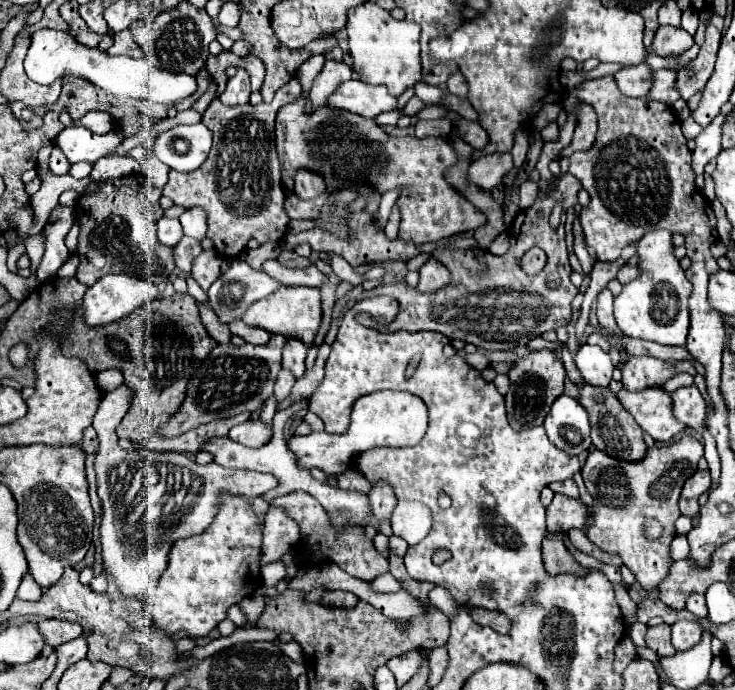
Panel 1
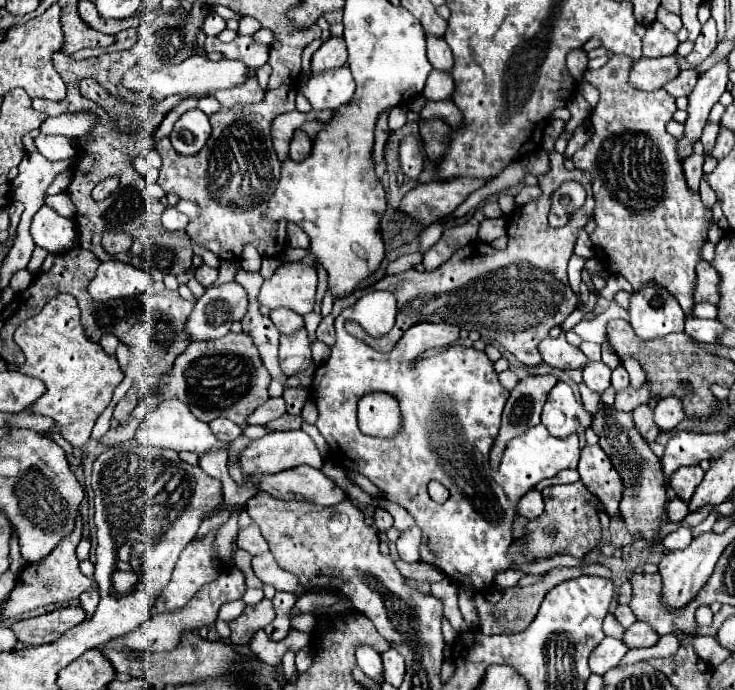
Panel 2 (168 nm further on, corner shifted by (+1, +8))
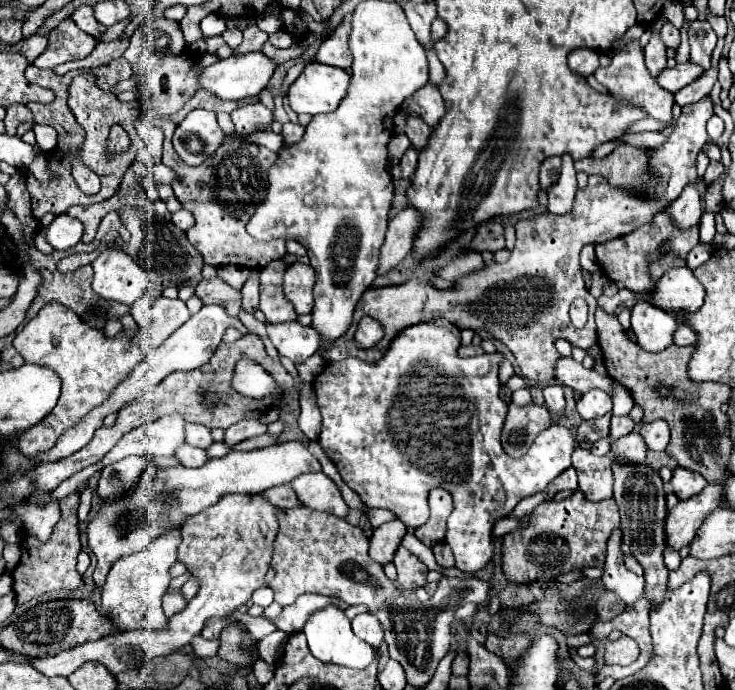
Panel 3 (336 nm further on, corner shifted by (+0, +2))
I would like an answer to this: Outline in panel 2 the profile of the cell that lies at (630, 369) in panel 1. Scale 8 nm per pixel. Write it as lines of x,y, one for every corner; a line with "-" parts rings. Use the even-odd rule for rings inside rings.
645,384
643,388
639,390
633,390
631,386
625,388
623,392
619,392
615,396
615,410
621,410
621,412
633,412
637,406
641,404
647,404
649,402
649,386

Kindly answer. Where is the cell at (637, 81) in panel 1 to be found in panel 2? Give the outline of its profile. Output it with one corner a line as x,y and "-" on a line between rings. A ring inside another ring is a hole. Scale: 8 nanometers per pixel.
675,56
665,58
639,58
631,70
631,84
639,90
653,92
663,88
669,80
673,80
681,72

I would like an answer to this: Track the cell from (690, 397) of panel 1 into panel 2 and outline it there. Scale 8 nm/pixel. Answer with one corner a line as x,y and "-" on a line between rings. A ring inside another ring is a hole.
667,398
657,402
653,414
655,414
653,420
661,432
673,430
685,416
685,412
681,410
681,402
677,402
677,398

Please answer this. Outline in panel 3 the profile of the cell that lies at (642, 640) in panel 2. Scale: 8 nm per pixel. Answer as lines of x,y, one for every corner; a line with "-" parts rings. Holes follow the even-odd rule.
622,636
614,642
606,644
606,664
632,664
638,658
638,644
636,640
630,640
630,636

